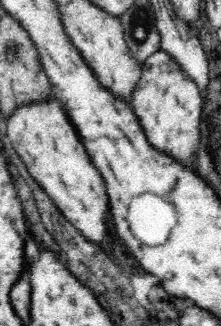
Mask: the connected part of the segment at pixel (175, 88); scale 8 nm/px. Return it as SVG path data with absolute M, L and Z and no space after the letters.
M161 50L150 55L141 69L138 85L132 91L130 105L146 133L146 139L152 147L173 157L178 163L194 167L194 157L198 153L200 143L200 109L203 103L197 83Z

